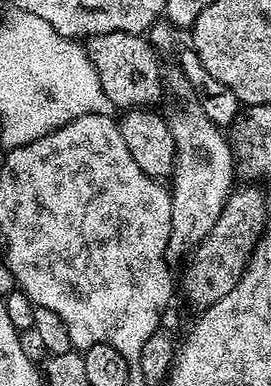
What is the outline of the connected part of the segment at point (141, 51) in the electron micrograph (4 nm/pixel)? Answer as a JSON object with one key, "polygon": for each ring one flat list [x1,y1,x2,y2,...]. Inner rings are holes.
{"polygon":[[102,32,86,41,87,57,97,70,97,78,101,82,101,90,105,90,105,98,109,98,112,106,119,110,147,110,165,96,165,72,159,69,156,49,151,47,150,39,134,32]]}

